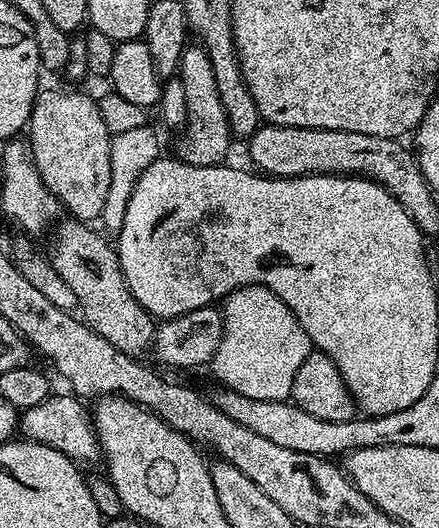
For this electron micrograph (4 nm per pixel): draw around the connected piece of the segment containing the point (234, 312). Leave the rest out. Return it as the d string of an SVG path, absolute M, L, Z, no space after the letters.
M260 284L238 288L222 301L223 337L213 361L220 385L254 400L287 400L293 390L293 378L301 370L301 362L309 358L313 345L309 334L301 330L301 322L273 294Z

